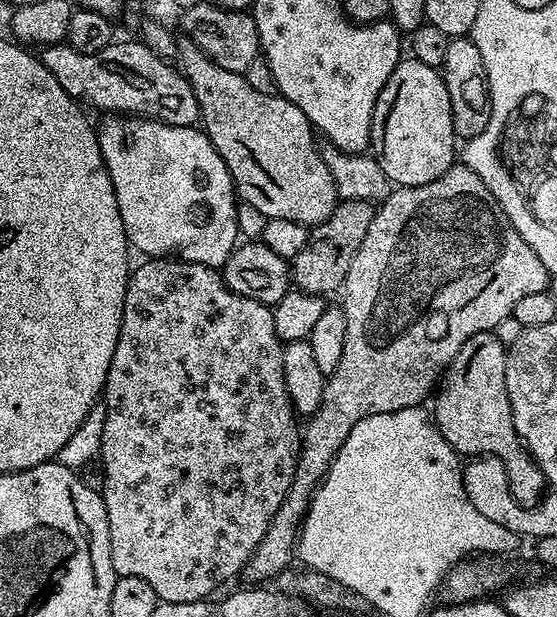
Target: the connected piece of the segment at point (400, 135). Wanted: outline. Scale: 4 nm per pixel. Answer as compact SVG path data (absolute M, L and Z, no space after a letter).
M413 57L400 59L392 75L385 81L373 109L370 150L374 159L385 169L385 177L401 187L416 187L437 181L457 163L457 136L453 125L453 109L449 105L449 89L445 89L442 74Z

